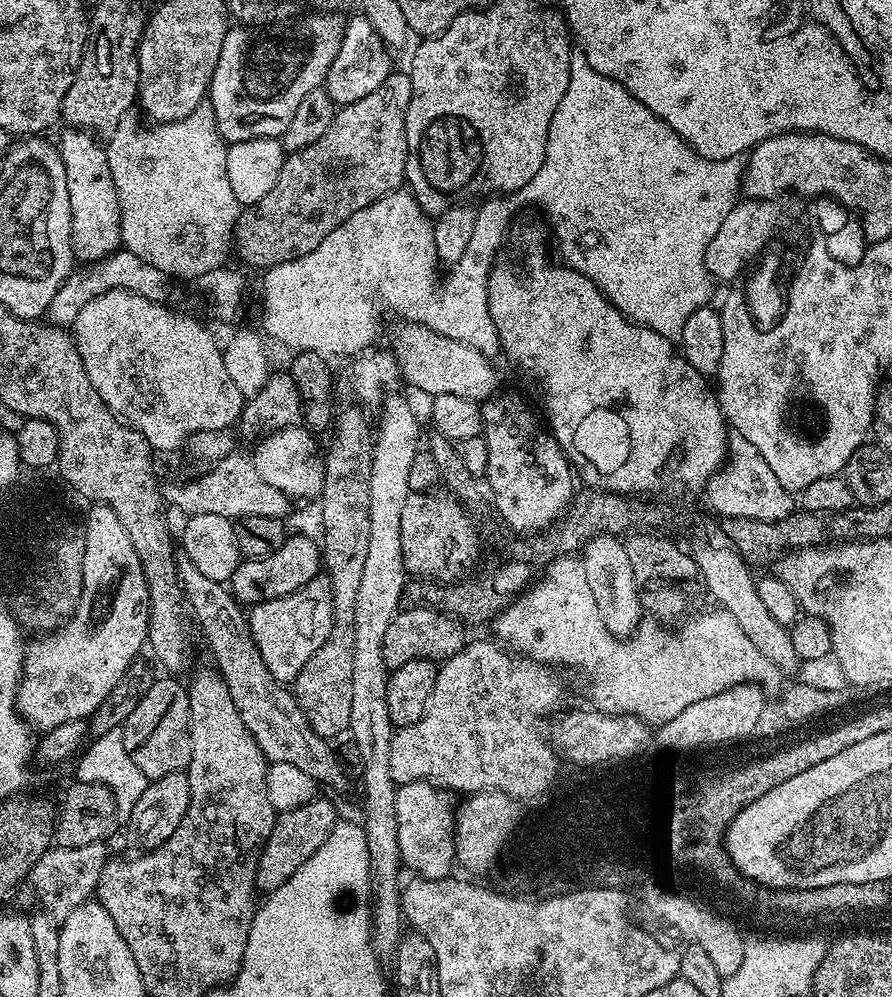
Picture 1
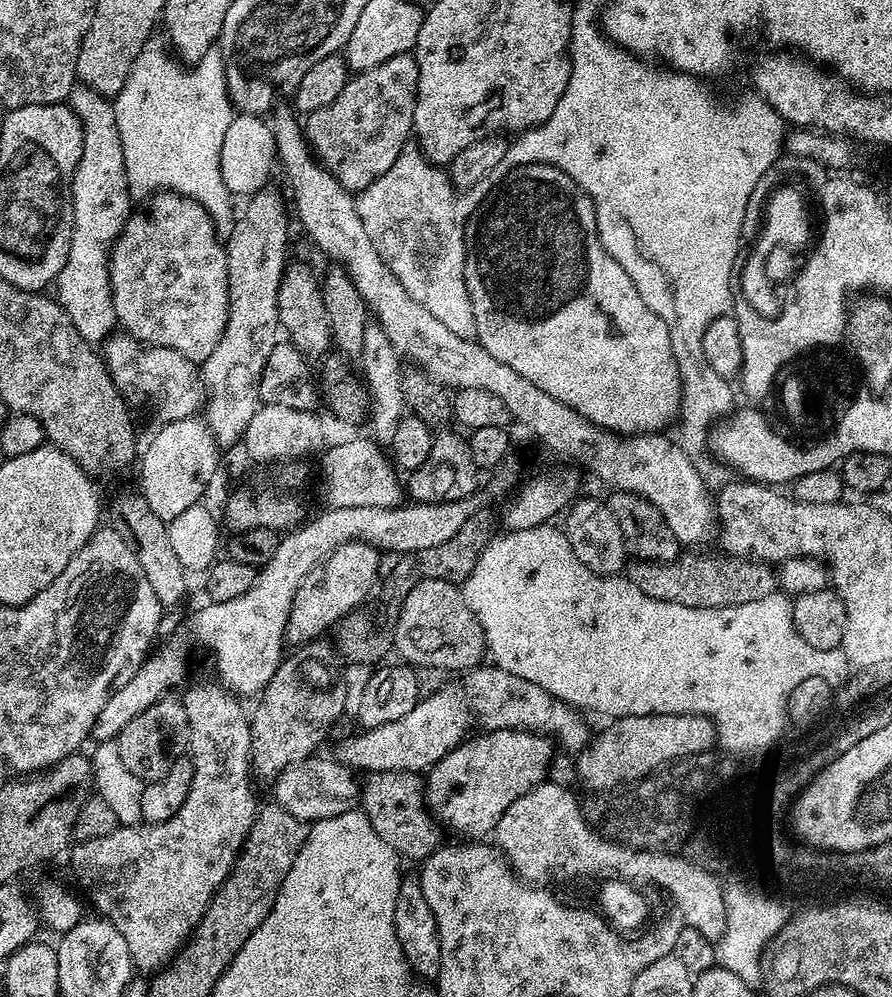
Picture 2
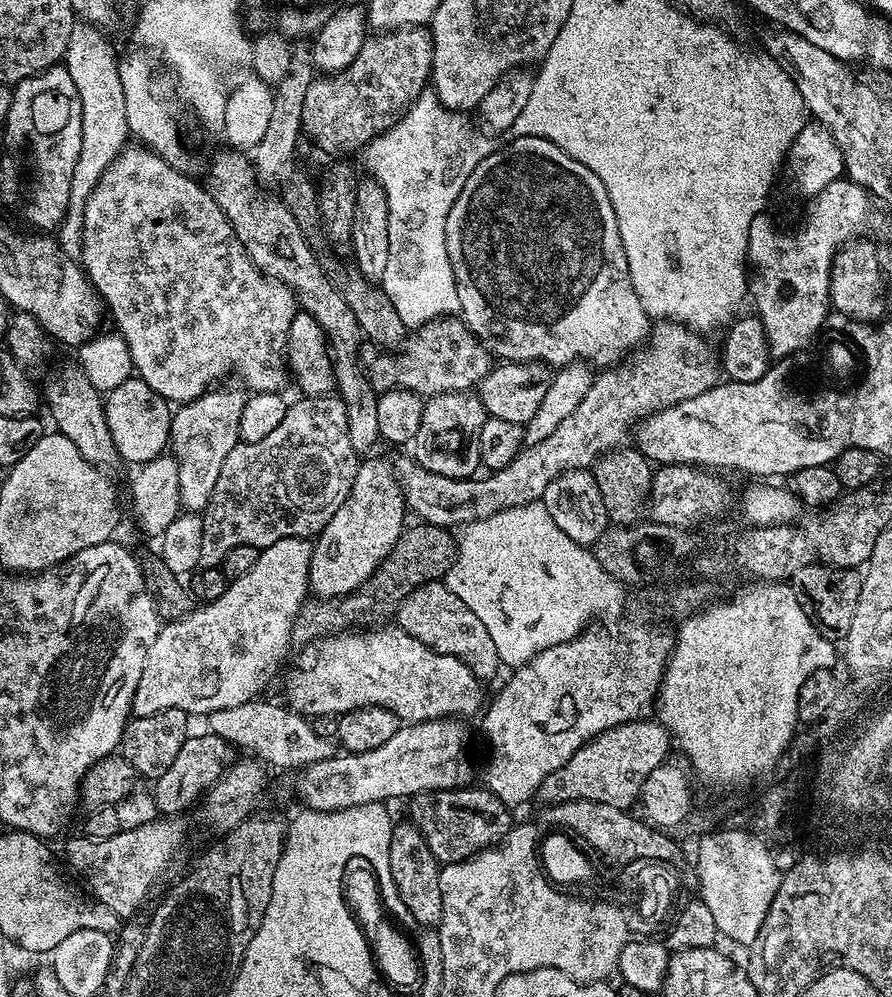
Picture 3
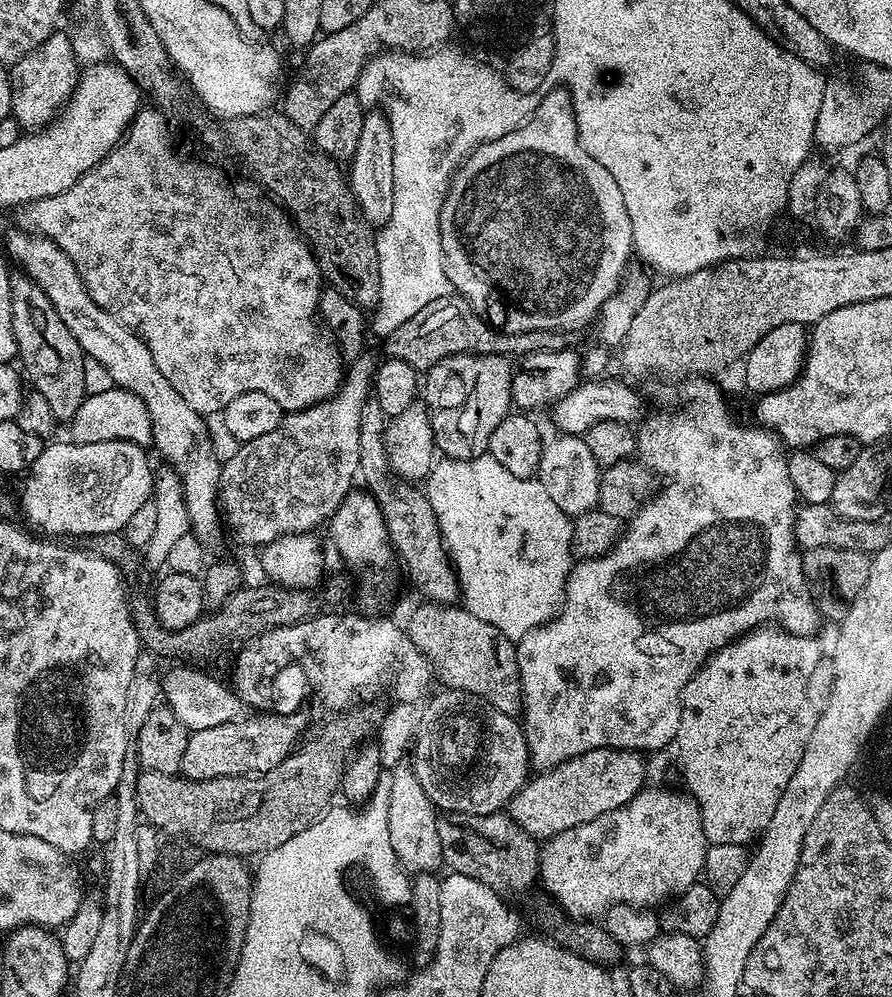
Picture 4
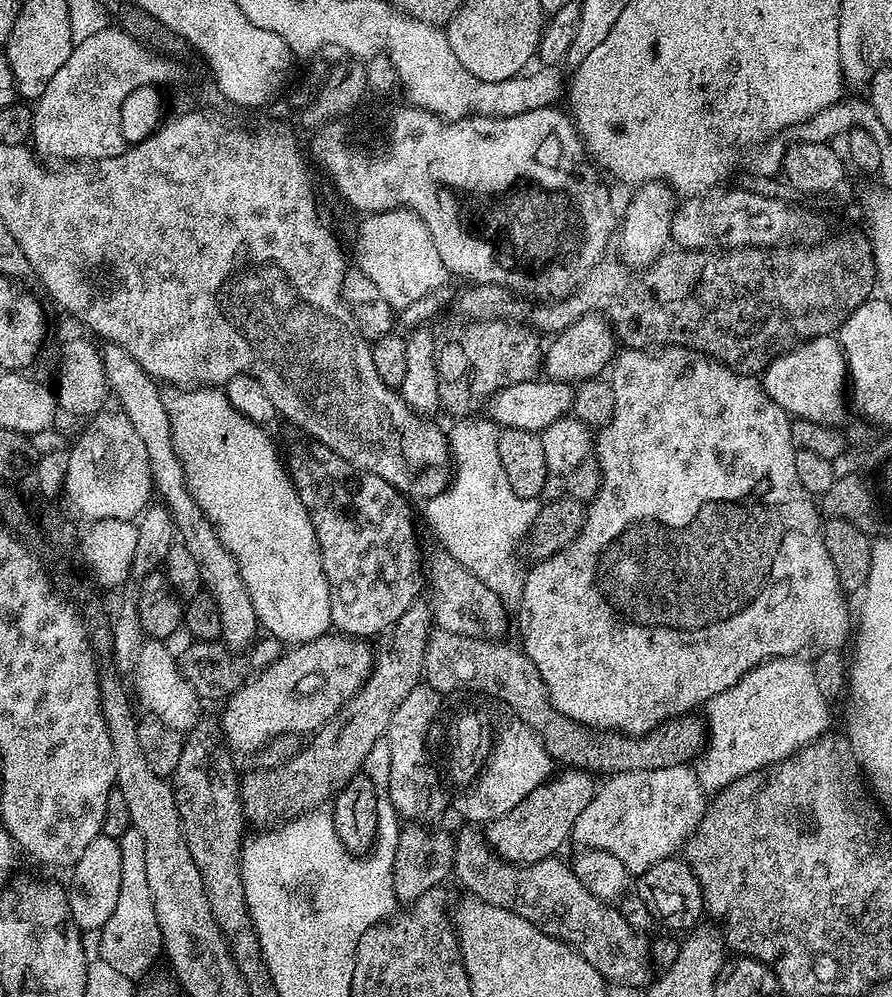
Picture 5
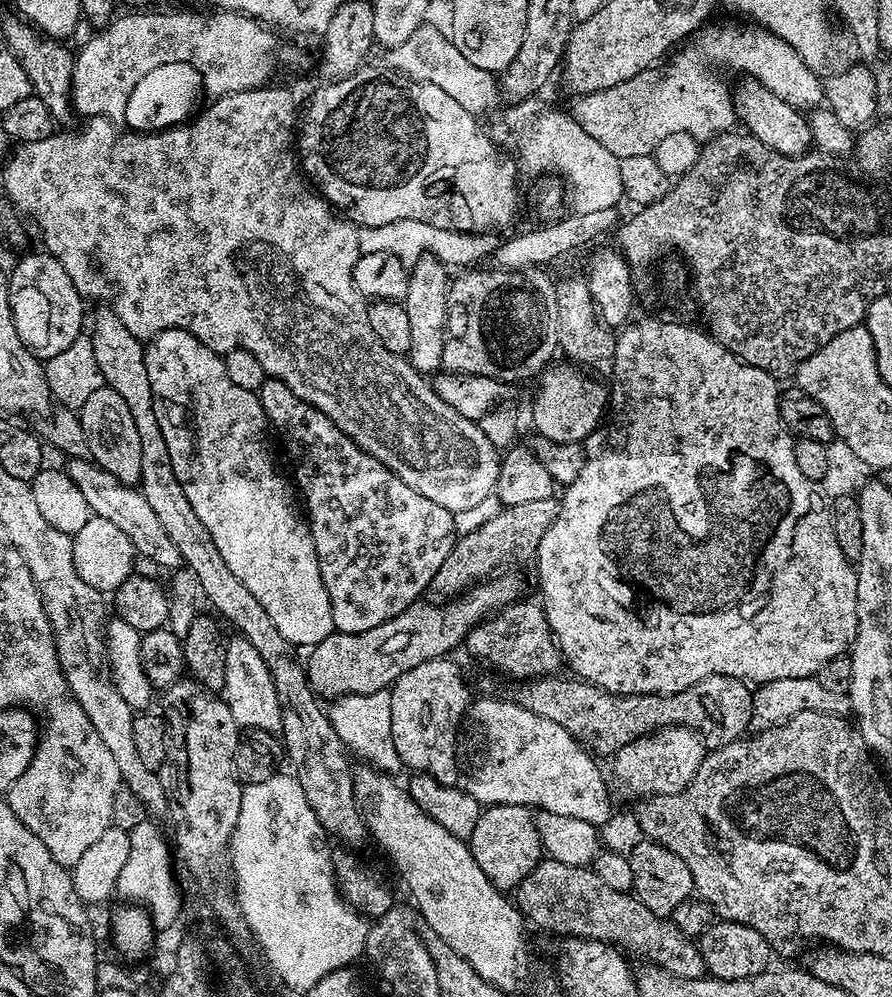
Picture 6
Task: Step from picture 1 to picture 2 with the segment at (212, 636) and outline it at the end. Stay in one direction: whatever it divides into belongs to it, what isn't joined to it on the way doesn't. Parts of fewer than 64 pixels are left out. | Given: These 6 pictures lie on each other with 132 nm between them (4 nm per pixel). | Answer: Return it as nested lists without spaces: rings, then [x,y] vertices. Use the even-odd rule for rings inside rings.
[[[370,772],[363,779],[359,798],[362,811],[366,814],[366,818],[370,818],[370,826],[374,826],[374,830],[378,830],[380,837],[395,850],[397,857],[403,858],[405,861],[408,859],[423,862],[427,856],[434,854],[436,849],[441,847],[440,832],[442,833],[442,828],[436,823],[426,803],[425,781],[417,773]]]

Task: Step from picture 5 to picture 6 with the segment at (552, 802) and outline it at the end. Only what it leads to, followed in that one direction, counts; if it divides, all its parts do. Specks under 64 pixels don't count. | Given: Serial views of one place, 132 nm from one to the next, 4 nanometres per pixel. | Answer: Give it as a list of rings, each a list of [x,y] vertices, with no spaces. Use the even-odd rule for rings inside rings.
[[[489,804],[481,811],[466,841],[474,862],[482,866],[489,882],[499,892],[511,893],[535,870],[542,859],[540,835],[533,809],[524,804]]]

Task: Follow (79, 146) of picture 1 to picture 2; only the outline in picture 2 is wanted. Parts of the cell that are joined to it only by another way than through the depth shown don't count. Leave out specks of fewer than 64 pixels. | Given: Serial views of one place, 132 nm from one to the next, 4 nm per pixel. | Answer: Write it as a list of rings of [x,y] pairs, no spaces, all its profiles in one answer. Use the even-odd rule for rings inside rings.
[[[77,85],[68,99],[83,126],[83,152],[72,179],[72,237],[66,266],[54,281],[55,299],[66,310],[74,330],[82,334],[87,344],[103,345],[117,331],[112,287],[108,273],[108,258],[112,243],[120,237],[128,217],[133,215],[134,199],[129,192],[122,158],[122,142],[118,133],[115,107],[107,97],[98,95],[92,88]]]

